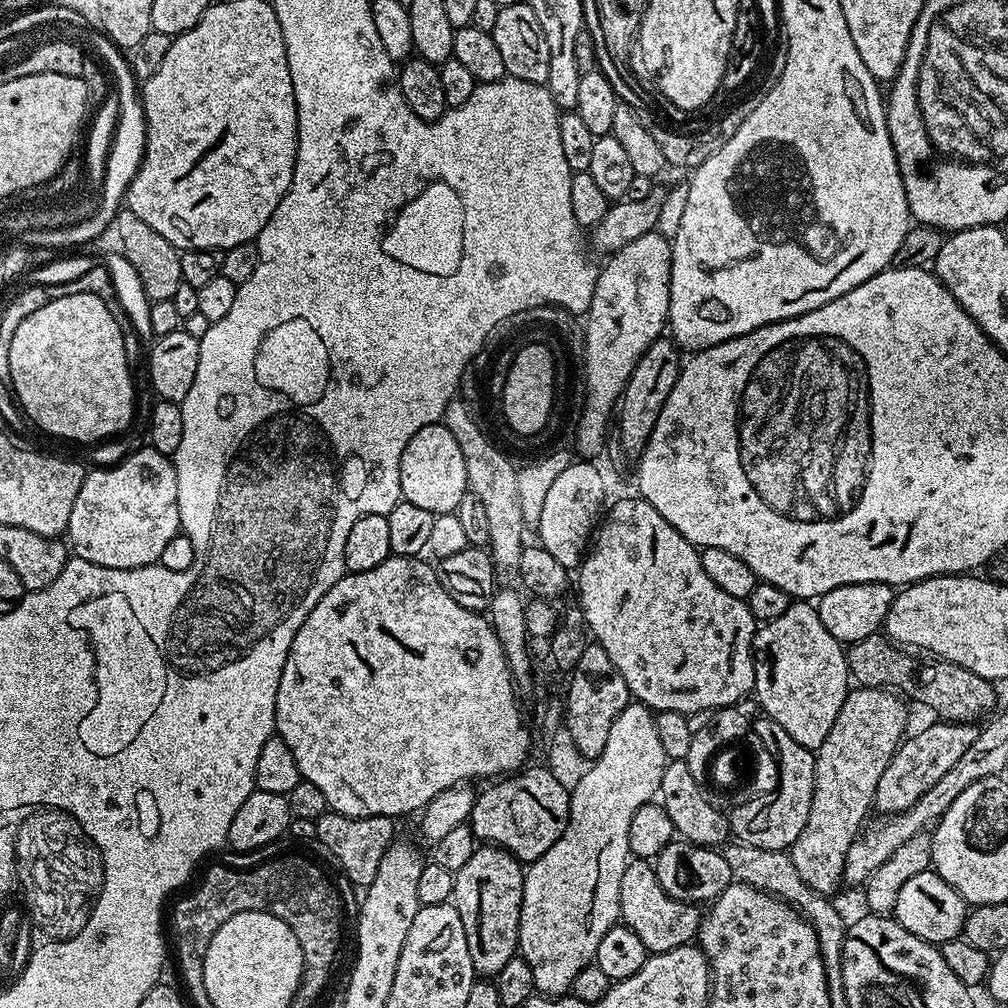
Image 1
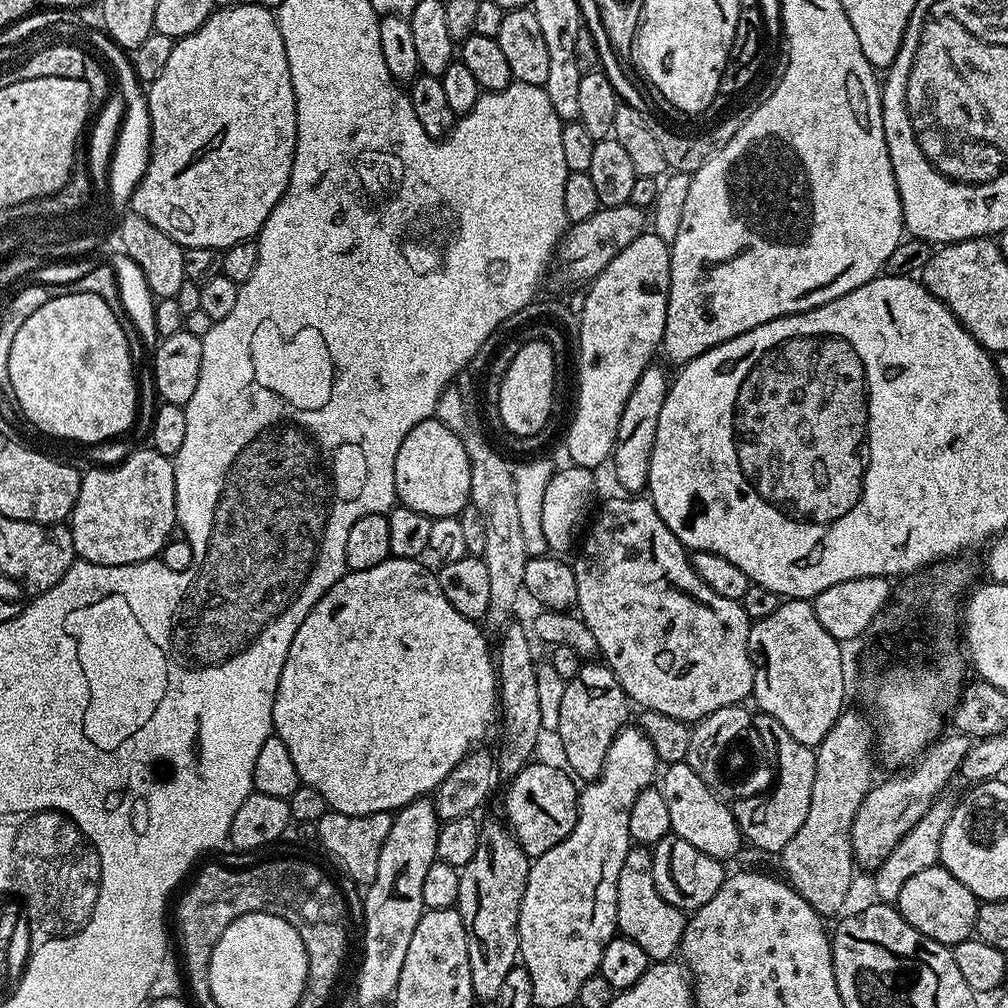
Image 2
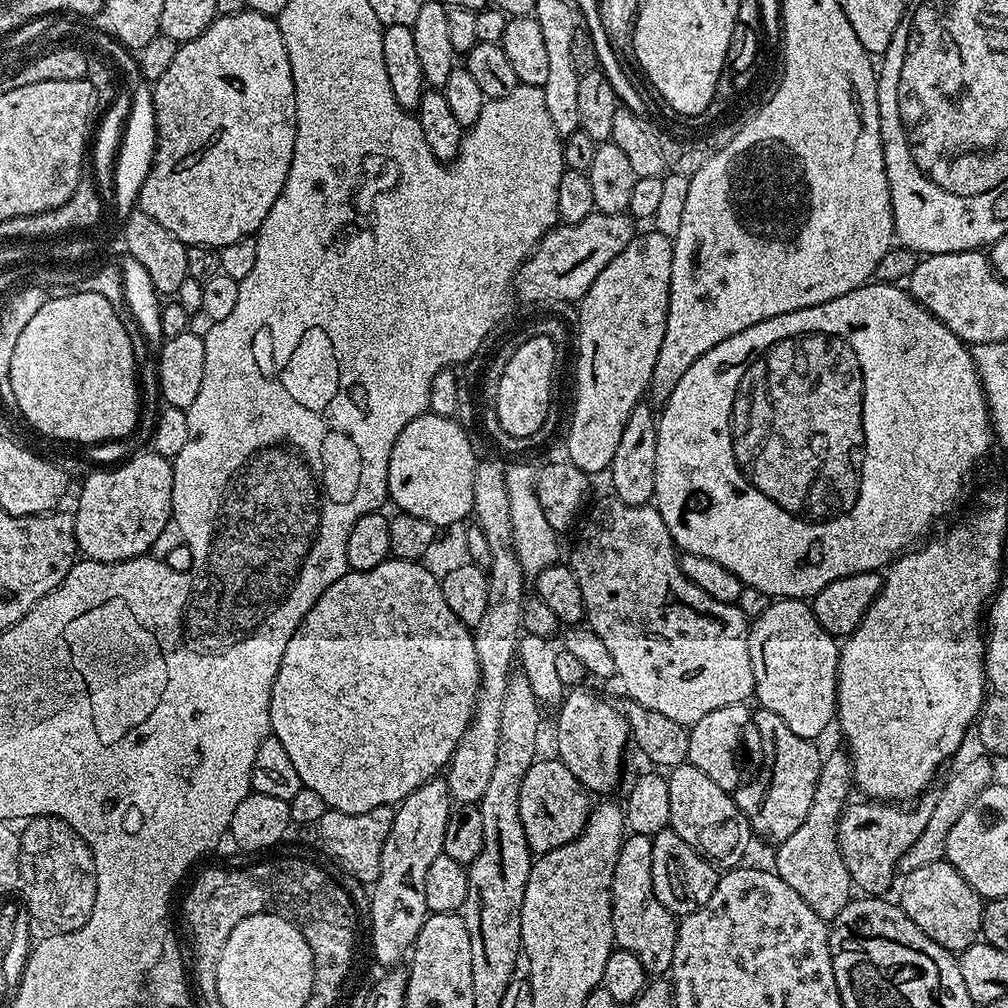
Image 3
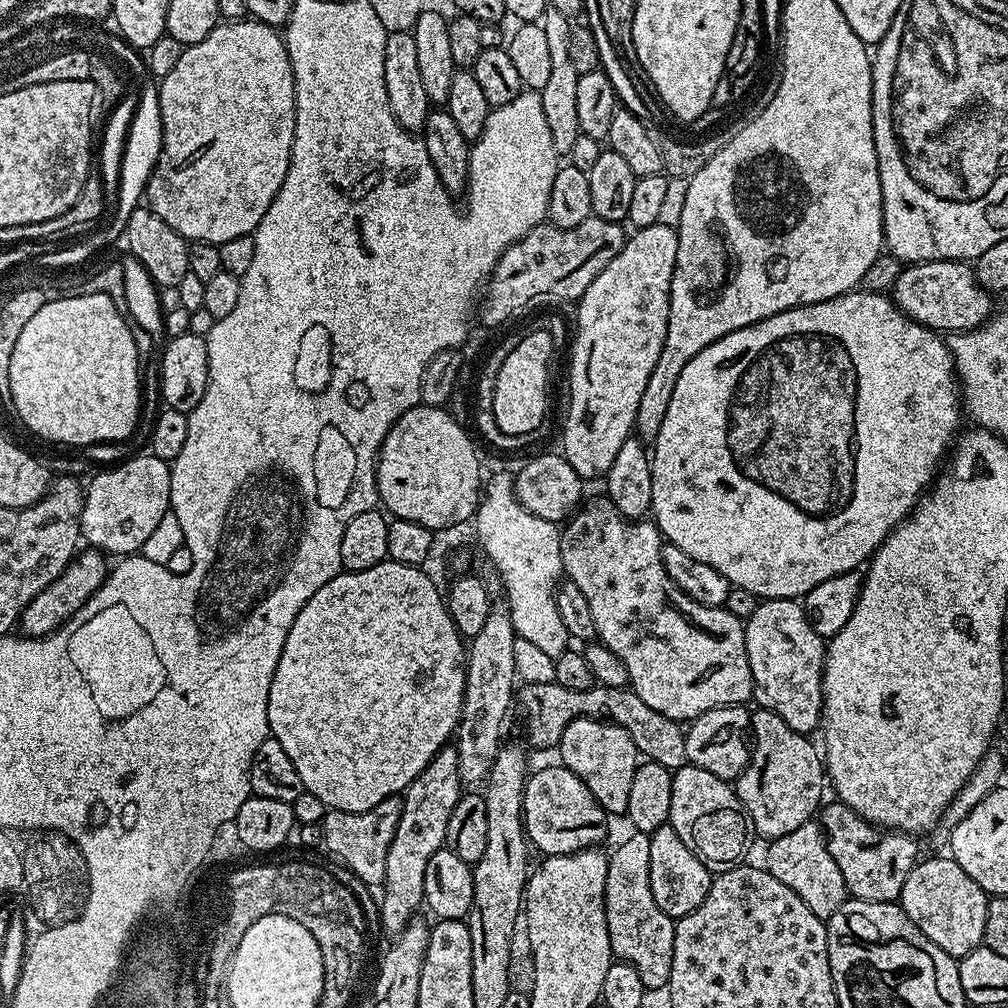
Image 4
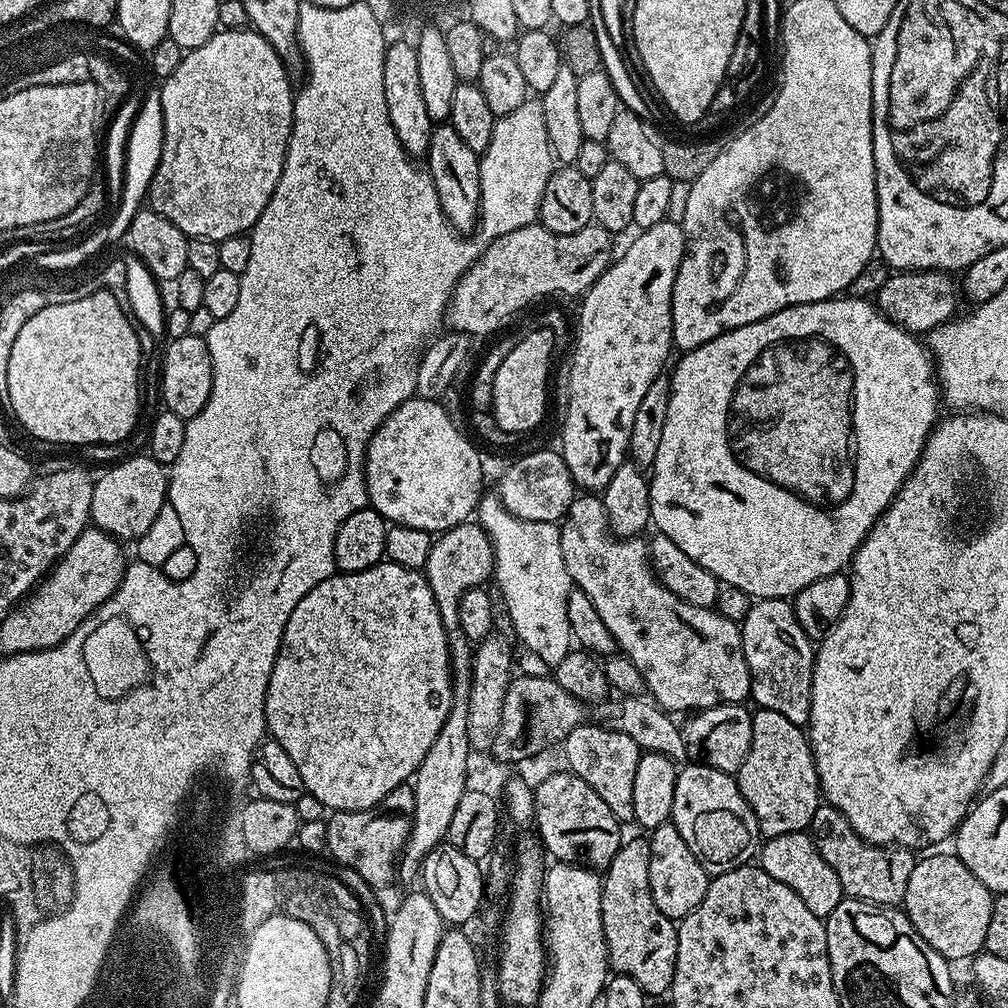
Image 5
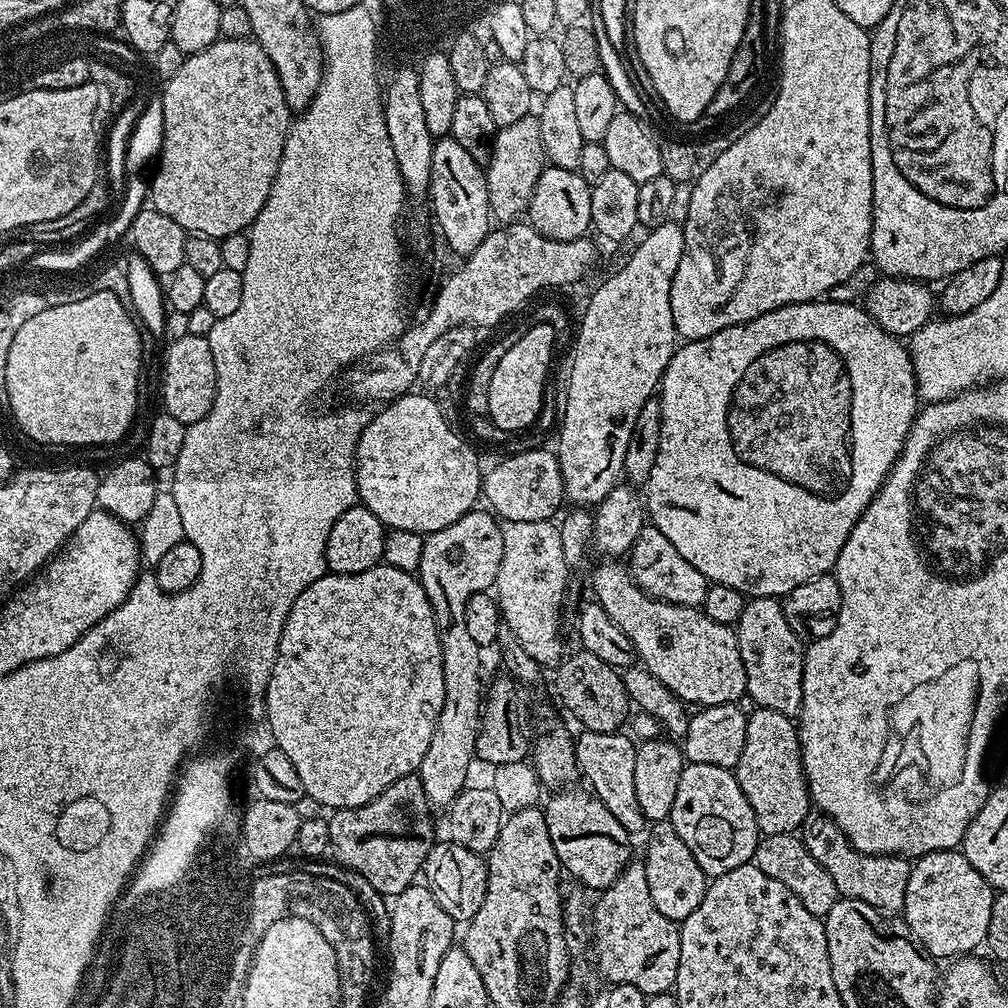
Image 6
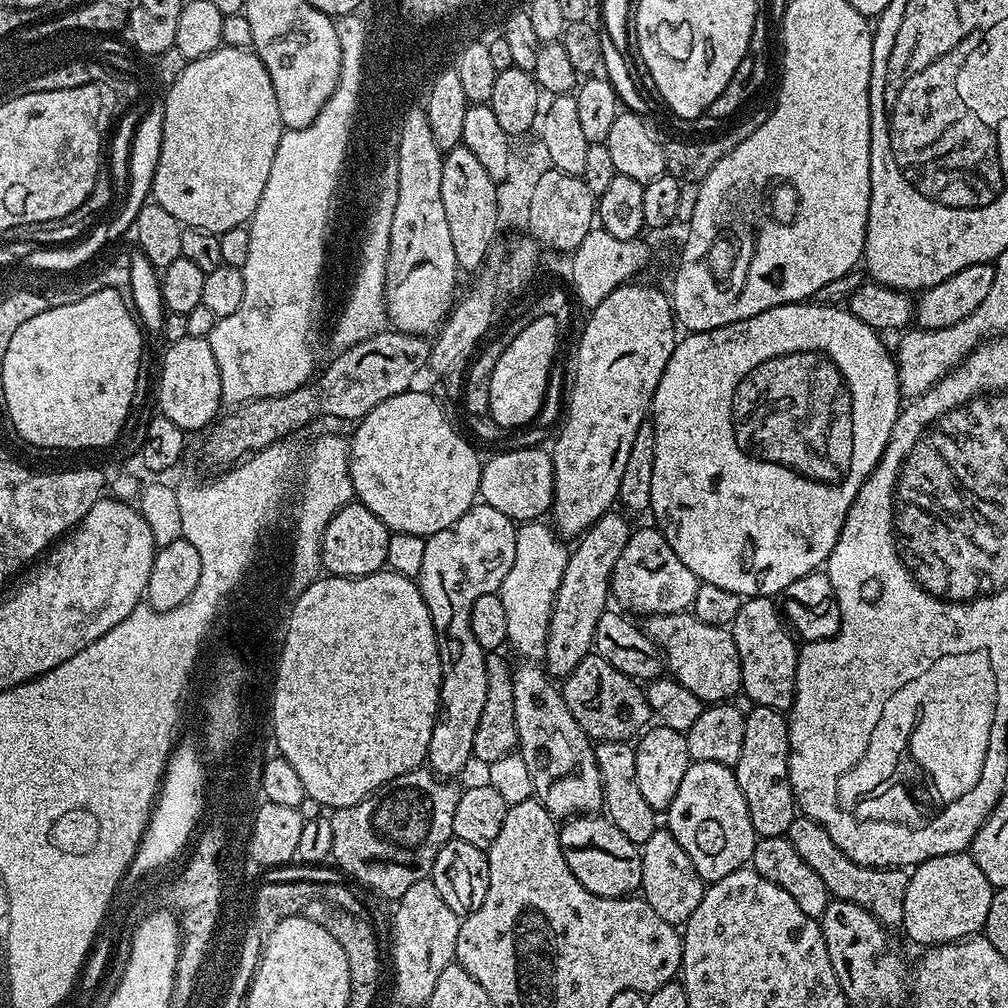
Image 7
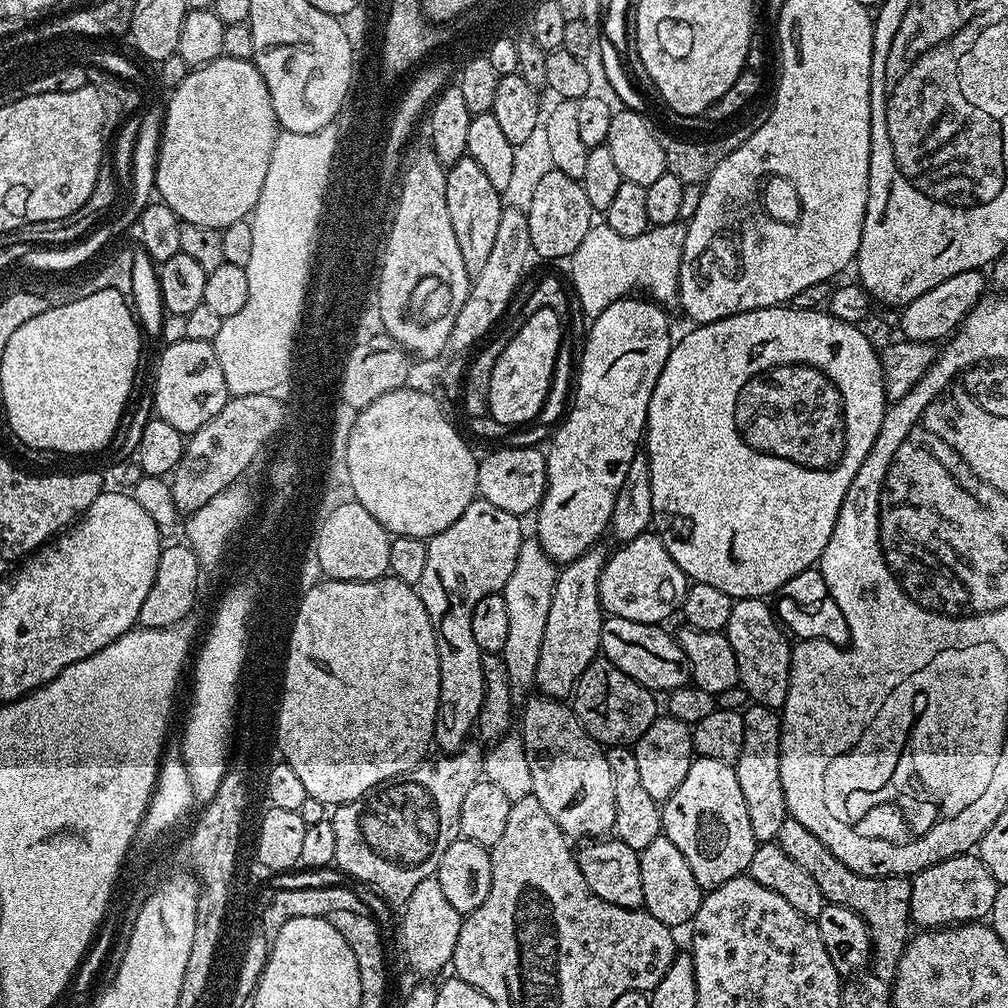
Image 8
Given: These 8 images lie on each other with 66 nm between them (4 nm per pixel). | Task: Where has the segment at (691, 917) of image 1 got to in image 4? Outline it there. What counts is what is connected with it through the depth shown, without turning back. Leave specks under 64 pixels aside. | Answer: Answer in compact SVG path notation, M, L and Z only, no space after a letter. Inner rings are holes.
M633 831L629 840L624 840L608 857L606 890L606 926L610 934L612 955L616 960L632 964L642 977L645 989L667 989L670 966L674 954L673 917L668 916L654 902L654 890L650 890L650 835Z

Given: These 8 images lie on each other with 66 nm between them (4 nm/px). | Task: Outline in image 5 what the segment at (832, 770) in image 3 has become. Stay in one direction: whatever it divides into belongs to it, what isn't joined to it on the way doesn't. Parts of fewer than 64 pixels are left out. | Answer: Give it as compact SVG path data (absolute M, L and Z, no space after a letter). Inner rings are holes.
M807 831L767 837L759 845L758 864L766 870L766 874L770 874L770 878L778 878L782 886L790 886L790 890L794 890L794 894L802 898L810 914L826 918L832 913L834 906L845 899L838 874L834 874L834 870L830 870L830 865L826 863L826 858L818 854L818 846Z

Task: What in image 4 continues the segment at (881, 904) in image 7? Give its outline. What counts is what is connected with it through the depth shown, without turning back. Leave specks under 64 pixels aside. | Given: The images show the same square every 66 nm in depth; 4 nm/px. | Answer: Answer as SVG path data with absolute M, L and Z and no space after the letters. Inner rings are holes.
M831 803L819 809L818 823L824 831L830 858L834 858L838 870L842 870L842 882L846 882L849 897L870 902L899 901L902 886L918 862L917 837L907 832L885 830L850 810L850 806Z

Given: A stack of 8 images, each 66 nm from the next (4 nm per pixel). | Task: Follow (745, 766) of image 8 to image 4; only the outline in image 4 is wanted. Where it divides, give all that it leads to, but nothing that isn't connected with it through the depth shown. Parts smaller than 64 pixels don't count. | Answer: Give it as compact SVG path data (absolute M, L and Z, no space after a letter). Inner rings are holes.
M757 707L750 716L750 755L746 770L734 782L736 797L742 802L744 811L757 837L765 836L765 841L771 842L782 838L782 834L790 834L790 830L798 830L807 820L813 819L825 799L826 792L826 764L822 759L819 747L811 744L809 737L802 732L790 730L778 714L769 708Z

